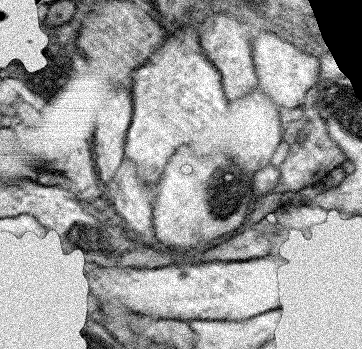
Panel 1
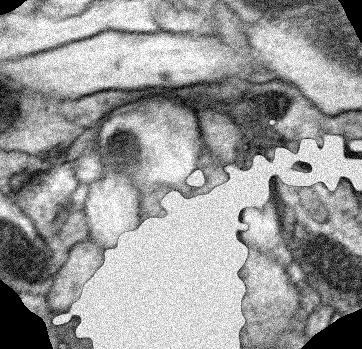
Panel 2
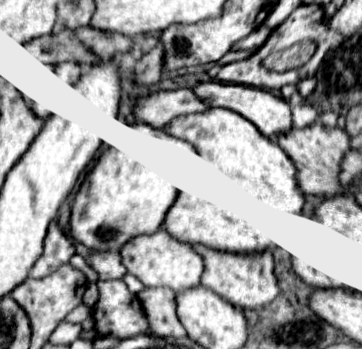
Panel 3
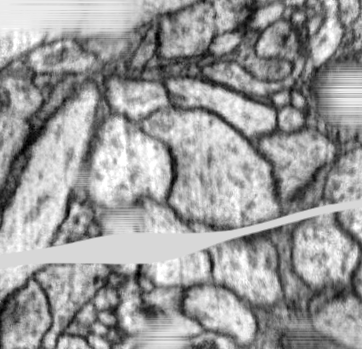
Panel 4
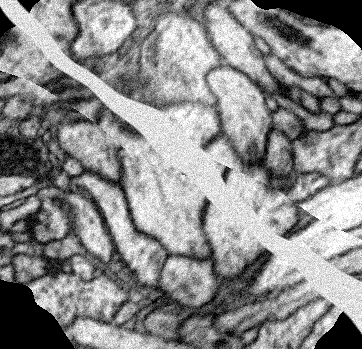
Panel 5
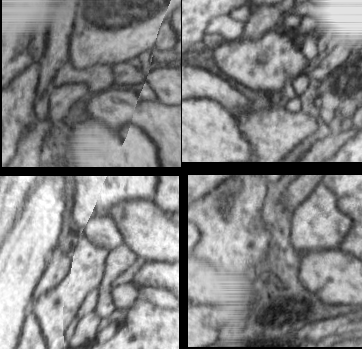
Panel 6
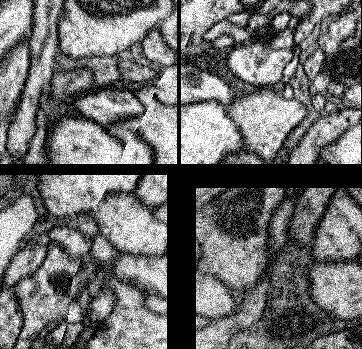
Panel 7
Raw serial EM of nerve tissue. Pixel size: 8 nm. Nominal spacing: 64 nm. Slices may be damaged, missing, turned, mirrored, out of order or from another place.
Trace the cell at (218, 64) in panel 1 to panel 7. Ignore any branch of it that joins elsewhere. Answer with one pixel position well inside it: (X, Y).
(232, 231)

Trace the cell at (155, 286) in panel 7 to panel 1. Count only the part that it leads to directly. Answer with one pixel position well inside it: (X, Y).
(284, 70)

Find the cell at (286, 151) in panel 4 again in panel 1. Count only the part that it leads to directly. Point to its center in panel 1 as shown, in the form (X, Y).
(118, 40)

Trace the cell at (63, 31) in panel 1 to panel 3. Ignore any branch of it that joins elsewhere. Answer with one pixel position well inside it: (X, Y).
(356, 120)

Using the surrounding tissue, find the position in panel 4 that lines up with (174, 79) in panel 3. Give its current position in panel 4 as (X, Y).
(160, 72)

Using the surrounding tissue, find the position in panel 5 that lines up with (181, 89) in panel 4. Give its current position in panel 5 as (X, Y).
(139, 256)

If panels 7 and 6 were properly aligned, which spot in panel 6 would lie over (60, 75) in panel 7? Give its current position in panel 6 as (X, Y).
(66, 84)

